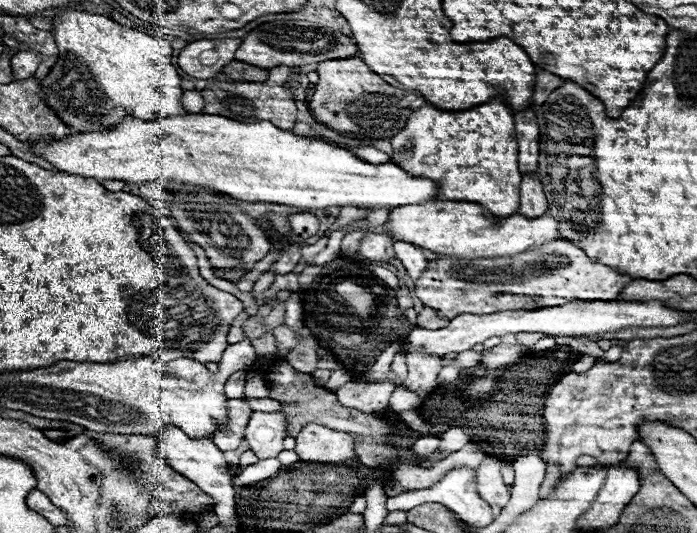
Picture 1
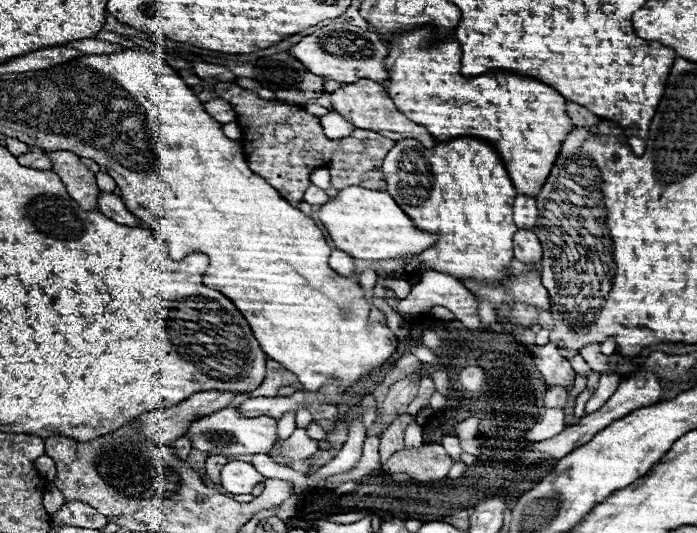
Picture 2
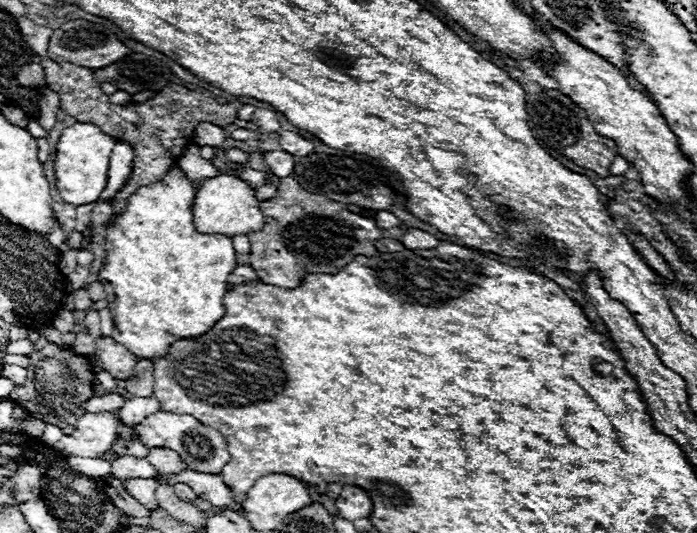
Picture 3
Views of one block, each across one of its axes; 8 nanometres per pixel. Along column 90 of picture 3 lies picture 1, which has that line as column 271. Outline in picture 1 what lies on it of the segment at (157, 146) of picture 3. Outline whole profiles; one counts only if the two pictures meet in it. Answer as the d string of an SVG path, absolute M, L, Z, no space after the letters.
M276 66L270 68L270 78L266 82L212 82L202 90L202 96L206 100L204 114L218 114L232 120L244 120L244 122L256 122L256 120L268 120L276 124L280 130L290 130L296 122L296 104L288 90L284 90L284 82L288 80L290 68Z

